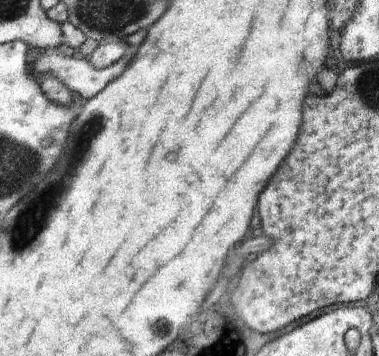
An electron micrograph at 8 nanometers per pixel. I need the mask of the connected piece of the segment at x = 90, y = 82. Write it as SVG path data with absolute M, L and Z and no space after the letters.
M49 50L36 59L34 72L36 76L57 78L68 90L91 99L124 72L134 54L135 52L128 50L116 64L108 68L94 68L88 60L64 56Z

